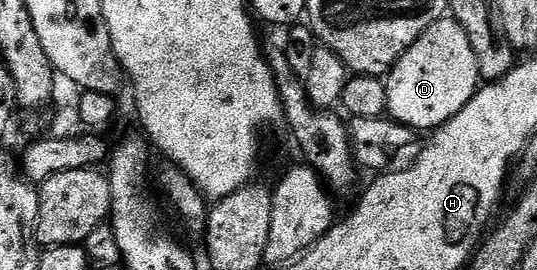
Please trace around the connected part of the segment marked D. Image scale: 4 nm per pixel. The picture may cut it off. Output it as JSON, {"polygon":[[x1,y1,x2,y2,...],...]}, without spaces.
{"polygon":[[451,19,436,21,424,34,400,56,392,72,387,74,386,84,388,88,387,116,400,127,409,125,412,129,428,129,435,131,445,125,470,99,477,89,481,88,480,72,478,63,474,59,474,47,470,47,470,39,466,39,466,31,458,22]]}

